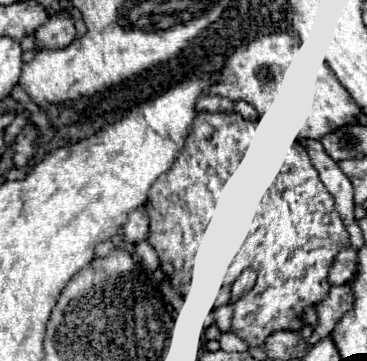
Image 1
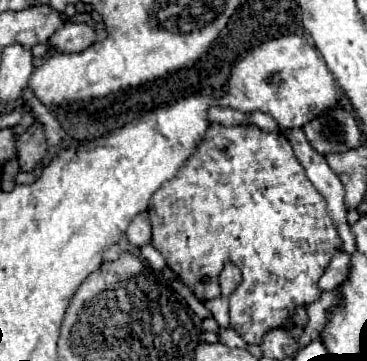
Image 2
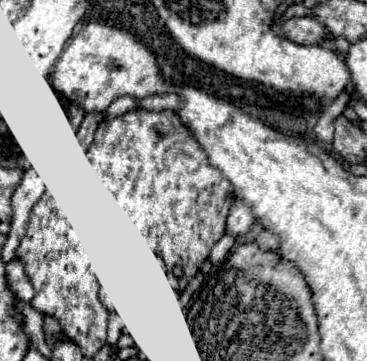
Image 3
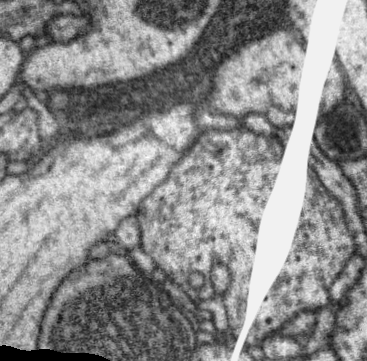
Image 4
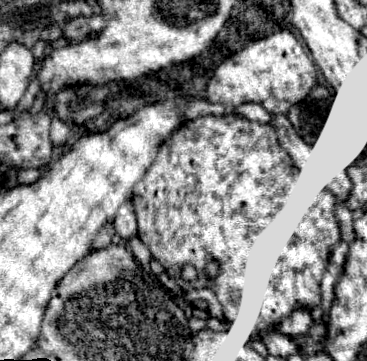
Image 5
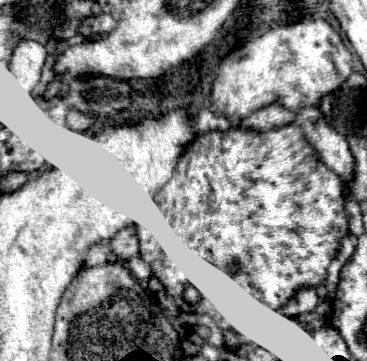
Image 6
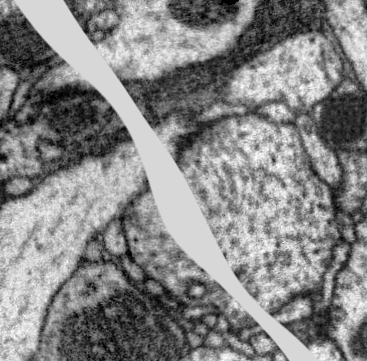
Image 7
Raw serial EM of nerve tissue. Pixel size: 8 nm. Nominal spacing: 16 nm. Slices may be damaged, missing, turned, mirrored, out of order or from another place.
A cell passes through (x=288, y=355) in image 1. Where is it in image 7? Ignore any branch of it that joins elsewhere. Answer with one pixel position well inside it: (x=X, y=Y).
(x=265, y=345)

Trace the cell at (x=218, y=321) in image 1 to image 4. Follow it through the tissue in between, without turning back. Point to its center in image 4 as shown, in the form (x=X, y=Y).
(x=218, y=308)

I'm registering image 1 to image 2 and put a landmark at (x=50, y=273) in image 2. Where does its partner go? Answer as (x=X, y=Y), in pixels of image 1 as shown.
(x=36, y=267)

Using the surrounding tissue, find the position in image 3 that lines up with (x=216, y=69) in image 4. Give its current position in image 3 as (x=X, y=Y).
(x=156, y=56)

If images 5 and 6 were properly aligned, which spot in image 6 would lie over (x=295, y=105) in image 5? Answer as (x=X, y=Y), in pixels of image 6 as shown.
(x=329, y=95)

